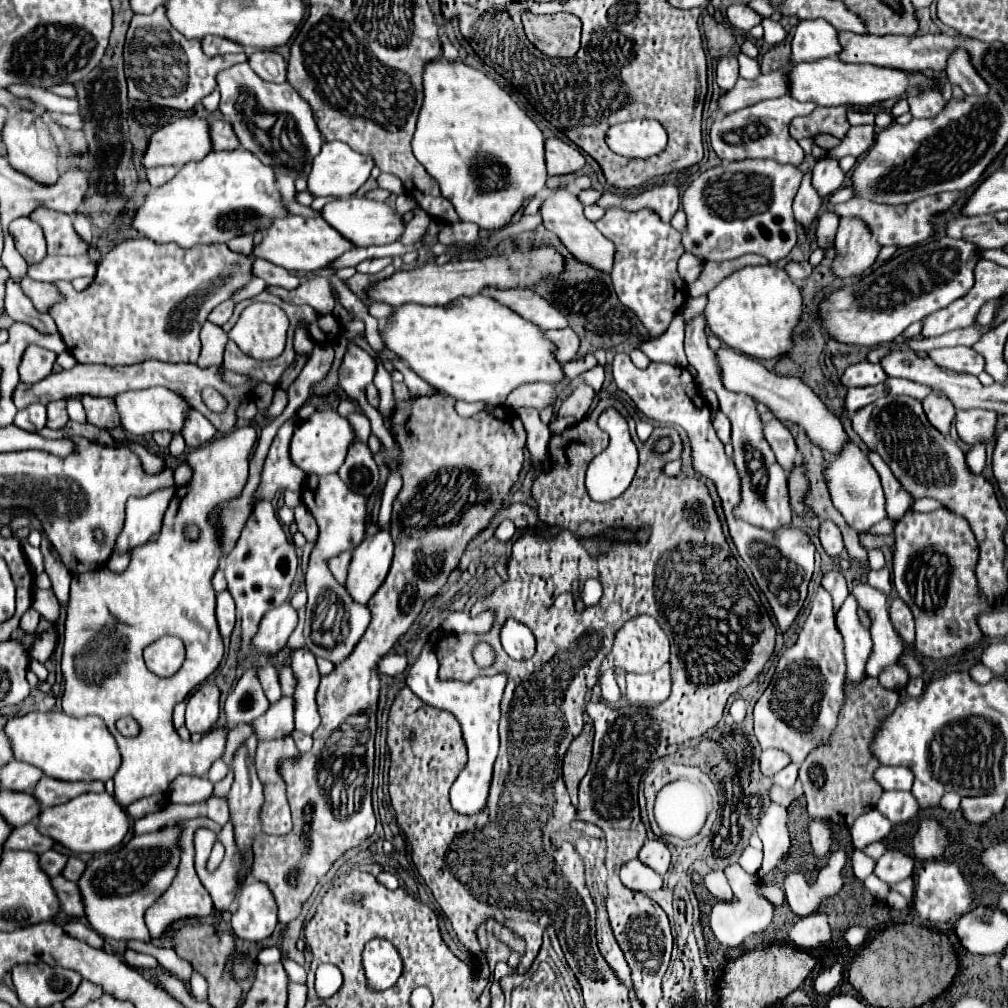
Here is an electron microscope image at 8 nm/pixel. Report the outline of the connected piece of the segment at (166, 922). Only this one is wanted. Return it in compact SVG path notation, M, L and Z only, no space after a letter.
M189 819L189 821L183 821L183 835L179 839L181 843L181 867L179 867L179 873L177 877L173 879L171 887L157 899L157 903L153 903L153 907L149 907L149 911L145 913L145 921L147 921L147 927L149 927L149 933L151 937L161 937L165 935L165 931L169 931L171 923L179 921L179 919L185 919L185 917L205 917L205 915L213 915L215 913L215 907L213 907L213 901L211 901L211 895L207 893L207 889L201 885L197 873L195 873L195 867L193 867L193 859L195 859L195 847L193 847L193 839L195 839L195 831L199 827L213 827L213 831L219 831L221 825L213 823L211 819Z

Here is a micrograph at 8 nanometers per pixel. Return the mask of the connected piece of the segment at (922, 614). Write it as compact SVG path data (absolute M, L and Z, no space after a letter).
M953 511L907 513L895 527L893 583L917 619L915 649L933 659L955 655L977 643L983 633L977 617L993 609L993 599L979 595L975 565L979 545L969 523Z

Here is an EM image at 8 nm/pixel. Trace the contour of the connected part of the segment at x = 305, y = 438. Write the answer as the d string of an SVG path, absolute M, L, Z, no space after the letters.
M333 409L315 411L307 421L299 423L299 427L295 429L295 435L291 441L291 459L307 475L309 473L315 473L315 475L337 473L337 469L345 461L345 455L355 439L357 439L357 435L355 435L351 423L345 417L341 417L337 411L333 411Z

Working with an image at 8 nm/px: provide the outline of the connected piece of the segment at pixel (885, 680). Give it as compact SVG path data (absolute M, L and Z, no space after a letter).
M895 663L893 667L887 667L887 669L879 675L879 681L881 681L881 685L885 685L887 689L899 691L901 687L907 685L909 677L907 677L905 671L901 671L901 667L897 667L897 663Z

